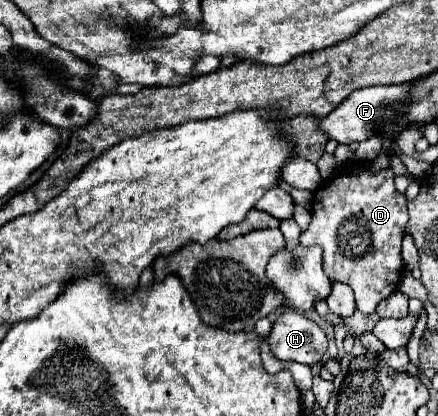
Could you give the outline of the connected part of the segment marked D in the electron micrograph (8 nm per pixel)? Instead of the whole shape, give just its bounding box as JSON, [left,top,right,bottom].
[301,168,409,314]

